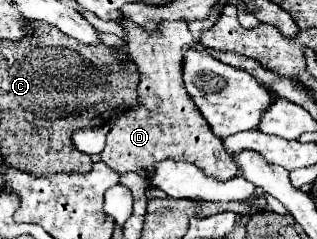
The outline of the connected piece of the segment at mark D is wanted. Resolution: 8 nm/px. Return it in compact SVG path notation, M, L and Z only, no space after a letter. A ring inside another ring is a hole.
M120 20L120 24L130 36L128 54L140 72L140 106L112 118L102 160L120 174L136 172L142 178L152 178L156 164L162 160L182 160L196 164L206 176L218 178L220 182L234 178L238 168L232 156L224 150L222 140L212 134L210 126L206 126L206 120L188 98L182 82L184 46L194 44L186 22L162 22L156 34L146 34L140 26L134 26L126 20Z

